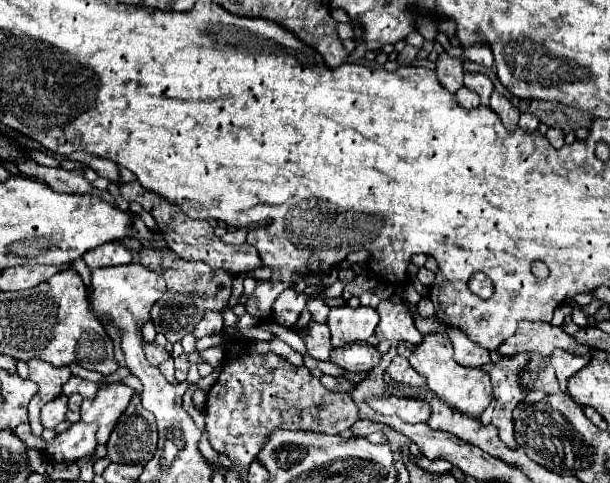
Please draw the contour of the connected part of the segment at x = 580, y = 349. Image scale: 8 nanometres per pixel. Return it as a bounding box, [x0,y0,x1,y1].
[497,322,589,356]

